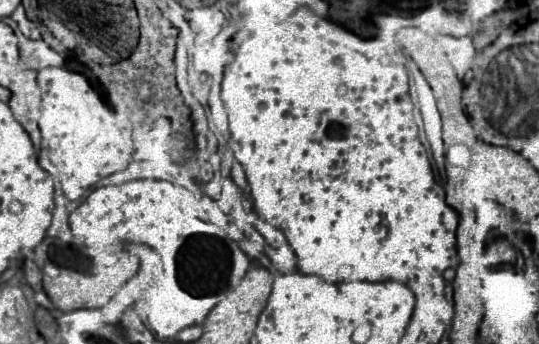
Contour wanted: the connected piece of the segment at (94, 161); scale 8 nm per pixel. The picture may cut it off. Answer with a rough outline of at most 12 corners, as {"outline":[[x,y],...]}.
{"outline":[[38,73],[42,143],[70,201],[128,167],[130,135],[90,81]]}

